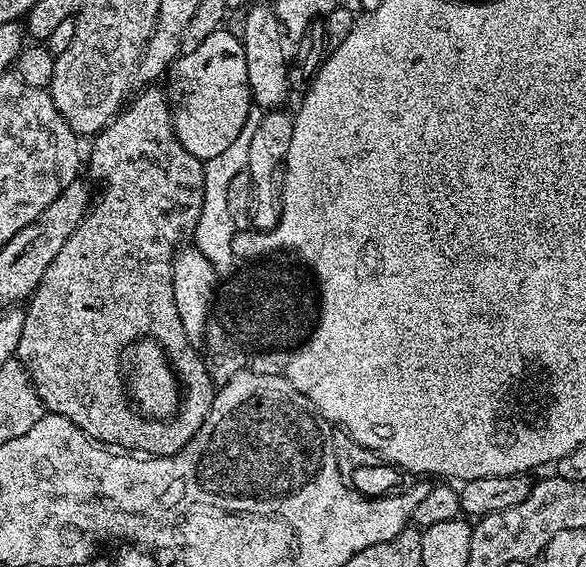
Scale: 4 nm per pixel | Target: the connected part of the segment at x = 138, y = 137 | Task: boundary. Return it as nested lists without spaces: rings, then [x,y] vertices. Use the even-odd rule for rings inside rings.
[[[158,88],[143,89],[146,91],[93,139],[90,170],[106,185],[106,191],[99,198],[97,195],[92,209],[76,232],[68,236],[56,260],[48,264],[48,272],[44,272],[40,284],[25,303],[24,332],[20,332],[16,358],[26,369],[43,407],[51,414],[72,420],[91,442],[138,456],[170,458],[180,452],[180,448],[200,432],[204,420],[208,420],[216,379],[206,367],[205,357],[190,343],[180,324],[172,284],[175,253],[193,235],[199,219],[206,168],[204,162],[192,156],[177,139],[167,96],[161,89],[154,89]],[[147,336],[153,336],[164,349],[179,383],[186,390],[194,390],[194,394],[187,393],[181,399],[176,413],[165,420],[140,414],[131,399],[126,399],[126,390],[122,387],[122,349]]]

